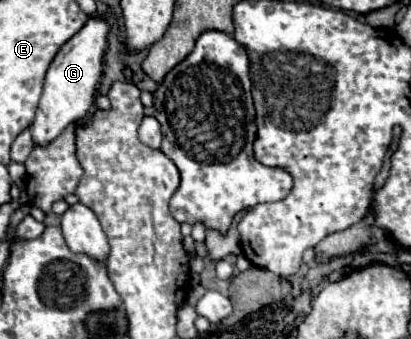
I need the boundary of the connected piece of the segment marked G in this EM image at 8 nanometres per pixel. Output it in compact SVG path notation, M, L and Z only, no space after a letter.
M88 18L86 26L72 36L56 54L44 80L44 92L38 102L36 120L32 122L32 138L36 146L46 146L58 138L64 128L80 120L92 106L92 94L102 72L102 54L108 44L108 24L100 18Z

